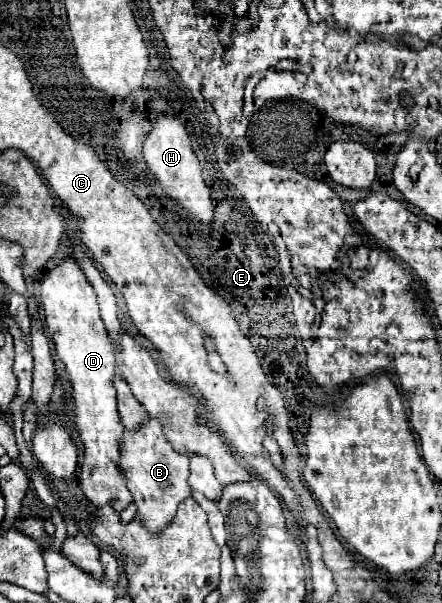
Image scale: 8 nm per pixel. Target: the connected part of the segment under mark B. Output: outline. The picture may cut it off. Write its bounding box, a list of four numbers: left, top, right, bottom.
[119,418,191,532]

